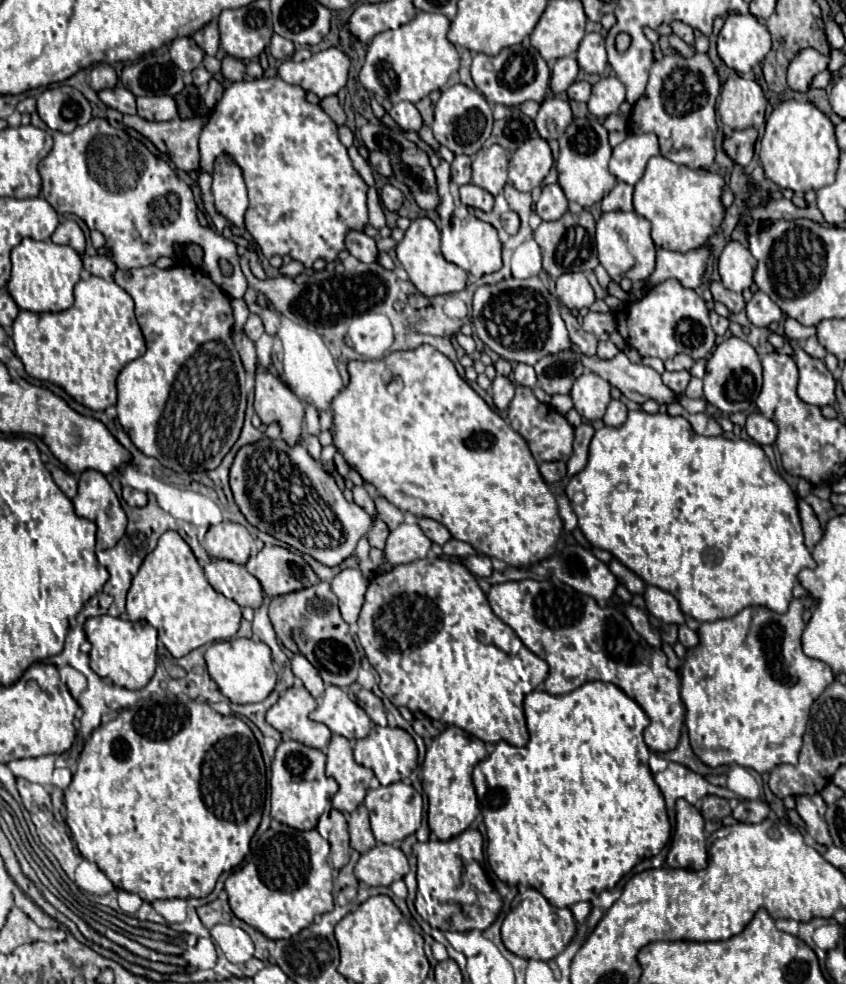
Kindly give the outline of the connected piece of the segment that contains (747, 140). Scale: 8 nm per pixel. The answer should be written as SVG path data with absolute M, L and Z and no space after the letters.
M754 128L740 130L740 132L734 132L730 140L724 140L724 150L734 162L748 166L754 156L756 140L758 140L758 130L754 130Z

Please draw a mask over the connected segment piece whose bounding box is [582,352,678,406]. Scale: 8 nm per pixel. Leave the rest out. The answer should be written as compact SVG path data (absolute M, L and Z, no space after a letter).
M620 352L620 356L612 360L592 360L588 356L582 356L582 360L586 368L600 374L632 402L642 404L650 398L656 400L660 406L678 402L678 392L666 388L654 368L644 364L632 364L624 352Z

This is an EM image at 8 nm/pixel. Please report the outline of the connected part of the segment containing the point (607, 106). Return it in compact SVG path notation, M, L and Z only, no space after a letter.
M608 76L608 78L602 78L600 82L596 82L592 86L592 96L588 100L588 110L590 114L598 116L598 118L606 118L614 112L618 112L620 104L624 102L624 84L614 78L614 76Z

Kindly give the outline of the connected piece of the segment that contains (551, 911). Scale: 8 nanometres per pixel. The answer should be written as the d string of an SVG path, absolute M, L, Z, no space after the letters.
M528 888L524 892L520 892L514 902L512 908L508 912L508 916L502 922L502 942L504 946L526 960L552 960L556 958L576 936L576 920L572 916L572 912L568 908L554 908L538 890Z

